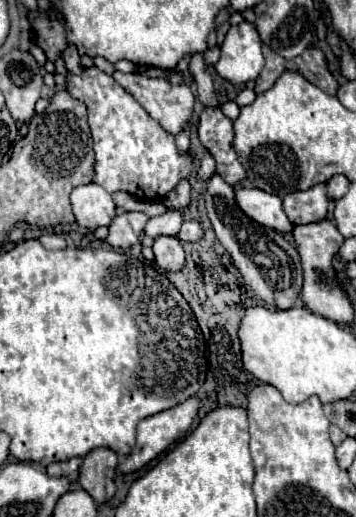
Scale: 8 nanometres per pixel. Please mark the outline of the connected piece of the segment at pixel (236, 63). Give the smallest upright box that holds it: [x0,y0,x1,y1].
[218,21,264,85]

